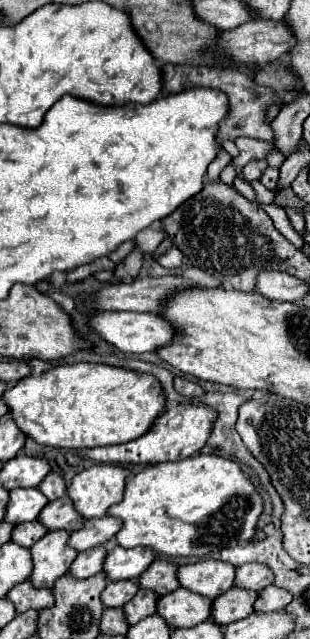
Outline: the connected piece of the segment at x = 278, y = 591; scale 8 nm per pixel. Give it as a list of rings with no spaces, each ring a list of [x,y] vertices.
[[[268,586],[260,592],[256,604],[254,604],[254,612],[264,612],[264,614],[270,614],[270,612],[278,612],[278,610],[284,610],[288,604],[290,604],[292,596],[290,592],[282,590],[282,588],[276,588],[276,586]]]

